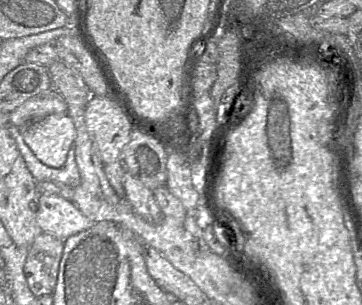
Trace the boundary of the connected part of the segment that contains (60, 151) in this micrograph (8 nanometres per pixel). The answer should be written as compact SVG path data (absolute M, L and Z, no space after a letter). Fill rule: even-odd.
M67 113L34 121L21 129L21 132L36 157L53 168L65 164L77 137L75 123Z

